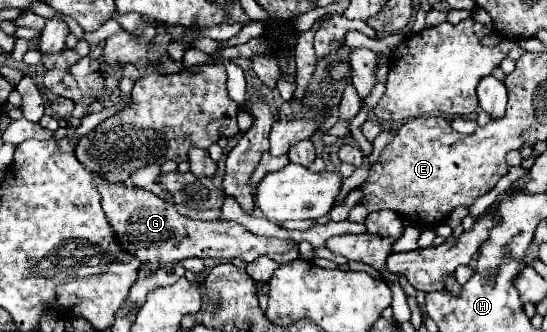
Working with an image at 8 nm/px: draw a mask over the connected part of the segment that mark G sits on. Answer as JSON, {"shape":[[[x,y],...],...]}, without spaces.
{"shape":[[[93,174],[93,182],[101,194],[101,206],[105,208],[109,224],[115,228],[117,240],[121,242],[123,250],[131,252],[141,262],[179,262],[193,256],[221,258],[225,262],[241,258],[245,262],[253,262],[259,256],[269,256],[283,264],[299,258],[297,244],[293,240],[255,236],[241,224],[229,220],[193,220],[179,214],[173,204],[161,200],[153,192],[137,186],[127,186],[125,182],[109,182],[97,174]]]}

